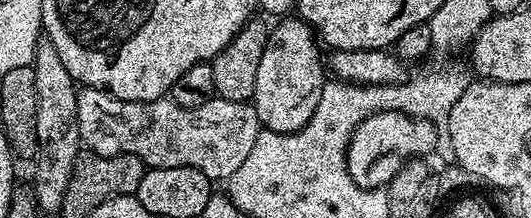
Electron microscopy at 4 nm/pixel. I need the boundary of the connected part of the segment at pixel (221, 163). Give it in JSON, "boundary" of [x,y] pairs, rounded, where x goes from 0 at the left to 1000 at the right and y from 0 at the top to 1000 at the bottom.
{"boundary":[[[149,408],[145,436],[145,564],[149,642],[169,697],[183,711],[258,711],[271,761],[286,775],[303,766],[363,766],[379,784],[401,839],[426,835],[461,748],[469,688],[484,642],[492,587],[488,532],[473,463],[426,463],[407,440],[379,491],[350,500],[318,454],[296,463],[237,463],[220,454],[200,408]]]}

